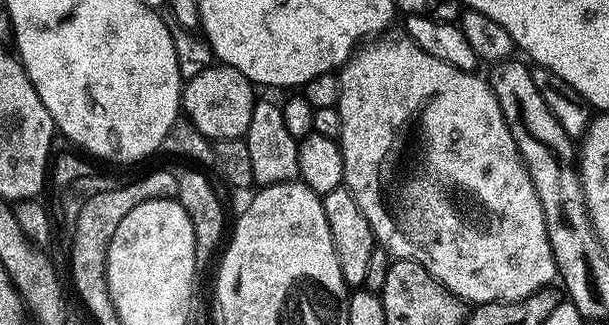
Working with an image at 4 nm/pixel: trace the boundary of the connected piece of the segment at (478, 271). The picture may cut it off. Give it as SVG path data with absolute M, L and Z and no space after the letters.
M408 39L381 41L370 49L364 49L356 52L339 70L341 90L336 109L343 119L343 131L339 138L345 172L343 185L351 191L355 203L359 203L359 211L367 215L376 244L388 249L394 258L419 262L448 293L463 303L482 305L492 301L522 301L541 289L550 288L554 284L552 281L558 280L558 275L551 243L547 239L543 207L539 203L539 195L535 195L531 175L519 155L509 124L499 107L499 99L488 80L484 76L477 77L476 72L459 71L451 67L451 63L443 63L443 59L435 59L435 55L423 51L423 47Z

